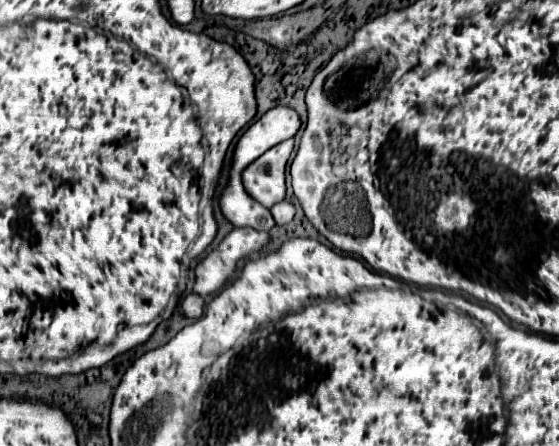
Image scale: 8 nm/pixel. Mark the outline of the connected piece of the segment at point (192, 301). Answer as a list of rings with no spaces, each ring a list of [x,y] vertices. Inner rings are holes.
[[[188,294],[186,298],[184,298],[184,302],[182,302],[182,308],[184,308],[184,314],[188,316],[188,318],[200,318],[202,316],[202,312],[204,312],[204,296],[200,296],[200,294]]]

